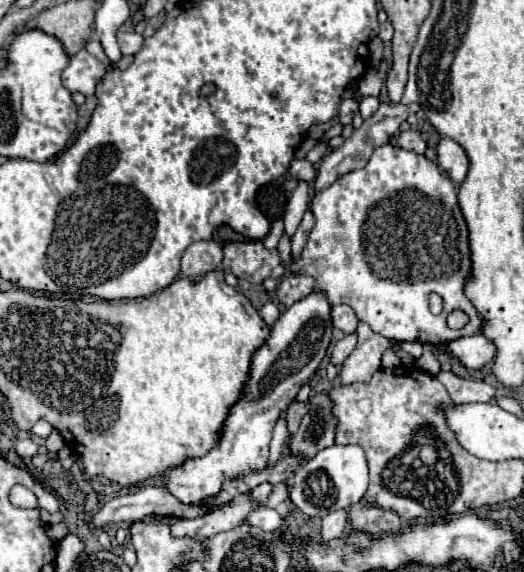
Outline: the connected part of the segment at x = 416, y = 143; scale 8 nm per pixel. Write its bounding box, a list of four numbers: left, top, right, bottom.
[398,130,426,154]

